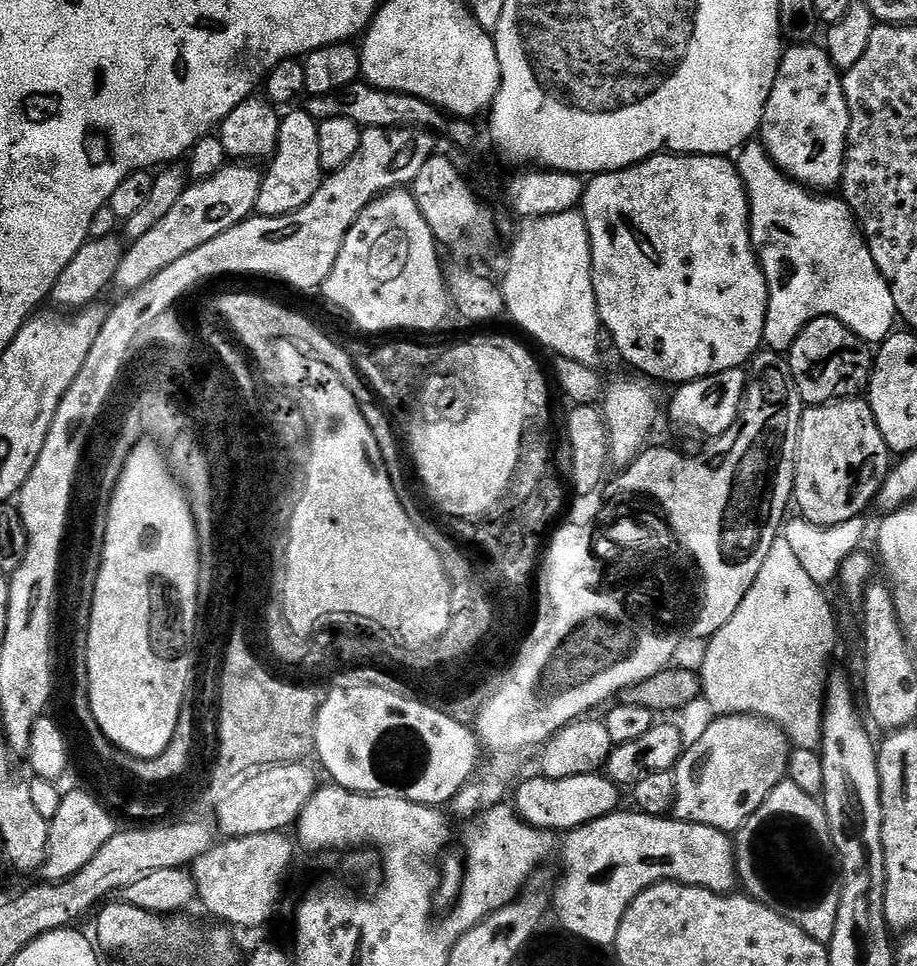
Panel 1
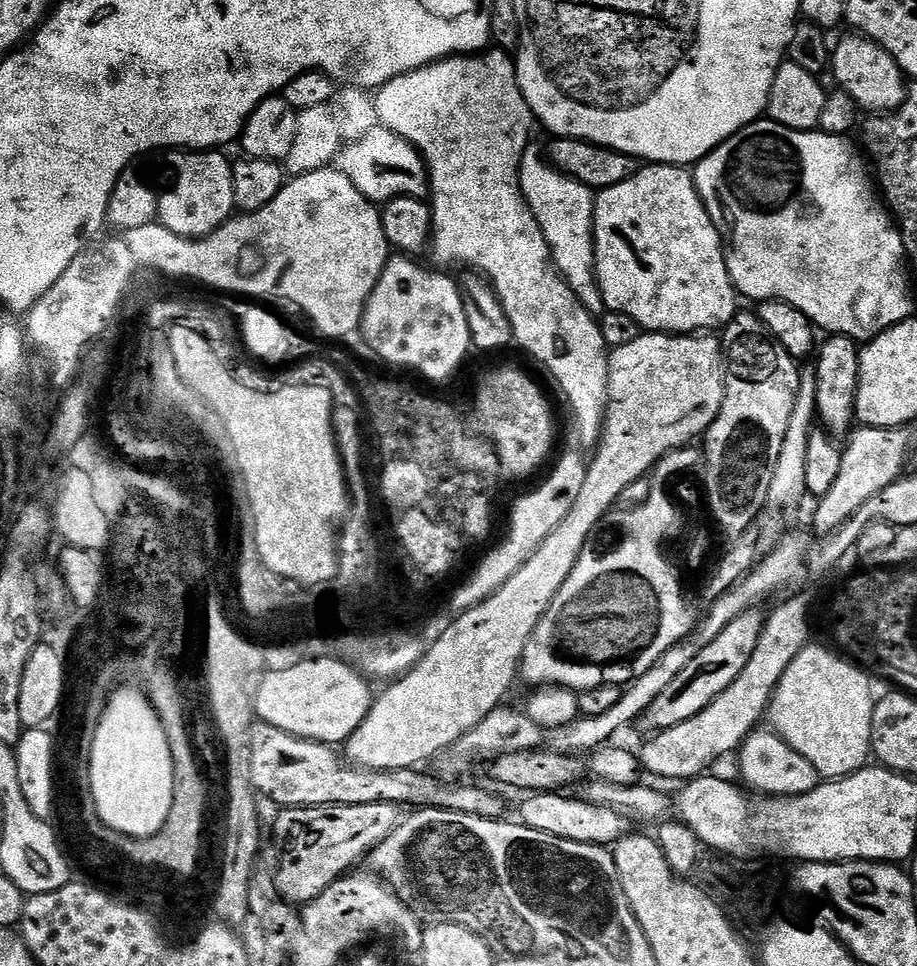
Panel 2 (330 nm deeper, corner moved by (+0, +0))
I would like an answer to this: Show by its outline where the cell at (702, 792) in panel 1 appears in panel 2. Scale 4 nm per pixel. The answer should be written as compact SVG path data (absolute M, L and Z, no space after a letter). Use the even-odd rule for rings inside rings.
M538 792L523 797L520 804L519 823L528 828L542 830L542 834L554 834L554 838L566 838L570 842L602 844L611 846L624 839L633 831L633 821L620 812L606 806L589 804L583 798L571 800L568 794L560 792Z

